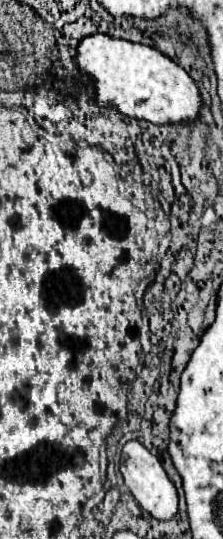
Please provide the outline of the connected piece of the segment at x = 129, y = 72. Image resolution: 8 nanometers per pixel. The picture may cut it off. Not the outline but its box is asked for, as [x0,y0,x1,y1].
[75,34,201,124]

